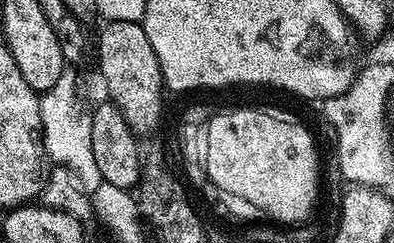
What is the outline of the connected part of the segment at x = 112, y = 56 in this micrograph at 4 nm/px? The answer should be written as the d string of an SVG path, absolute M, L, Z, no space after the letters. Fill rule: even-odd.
M129 20L107 22L99 34L99 74L107 85L106 97L114 102L131 130L150 130L163 121L163 72L145 36L145 25Z

